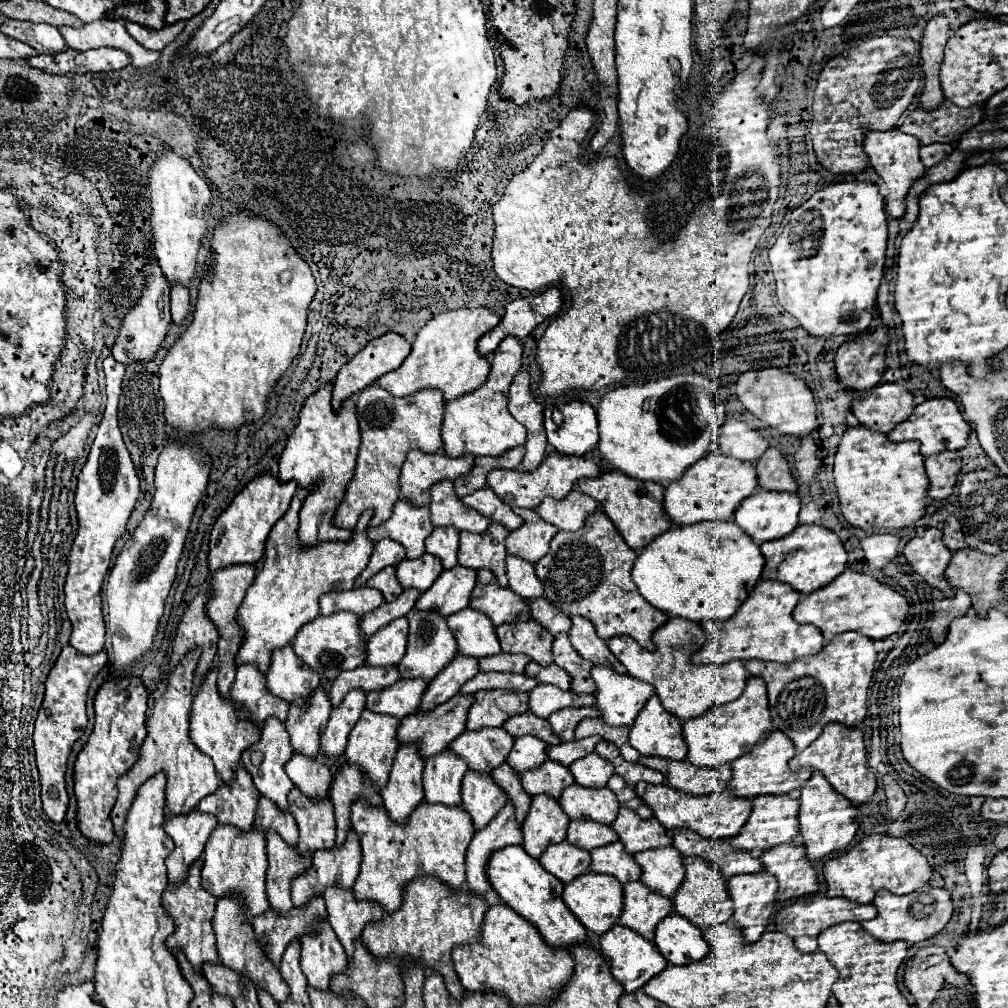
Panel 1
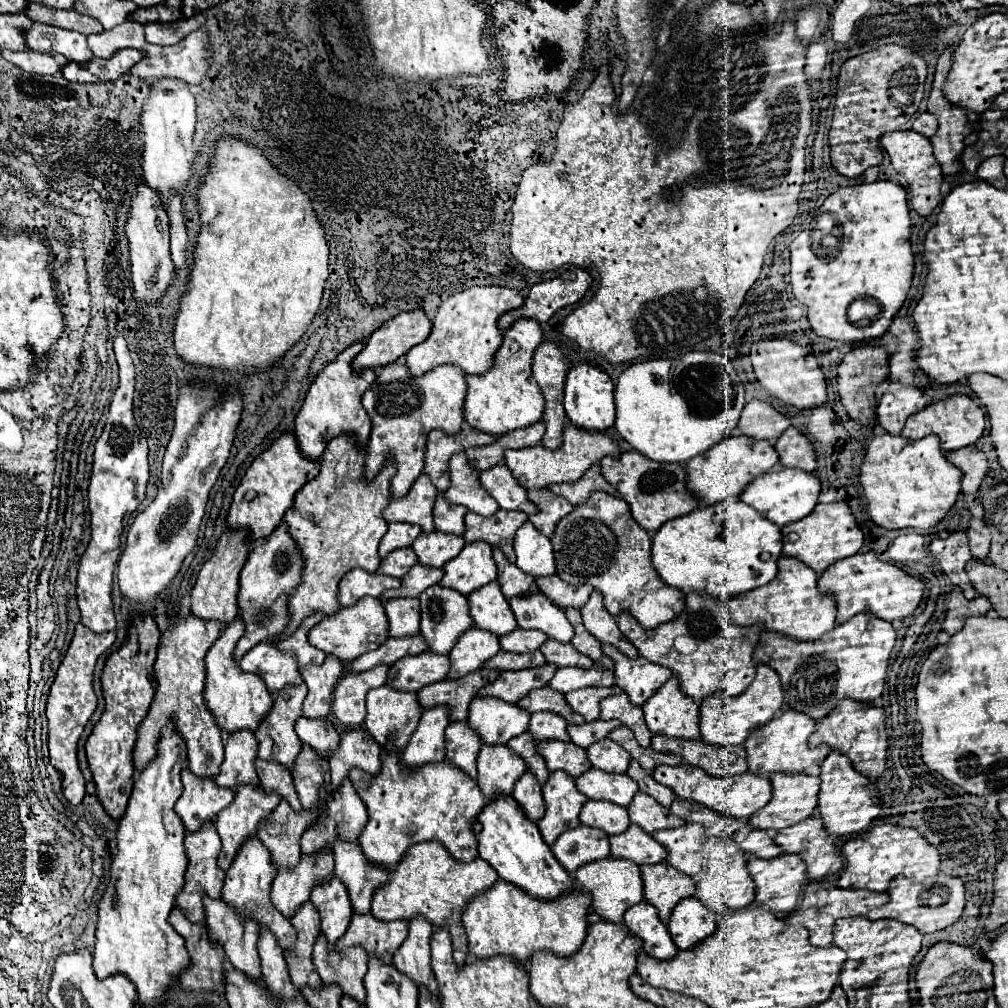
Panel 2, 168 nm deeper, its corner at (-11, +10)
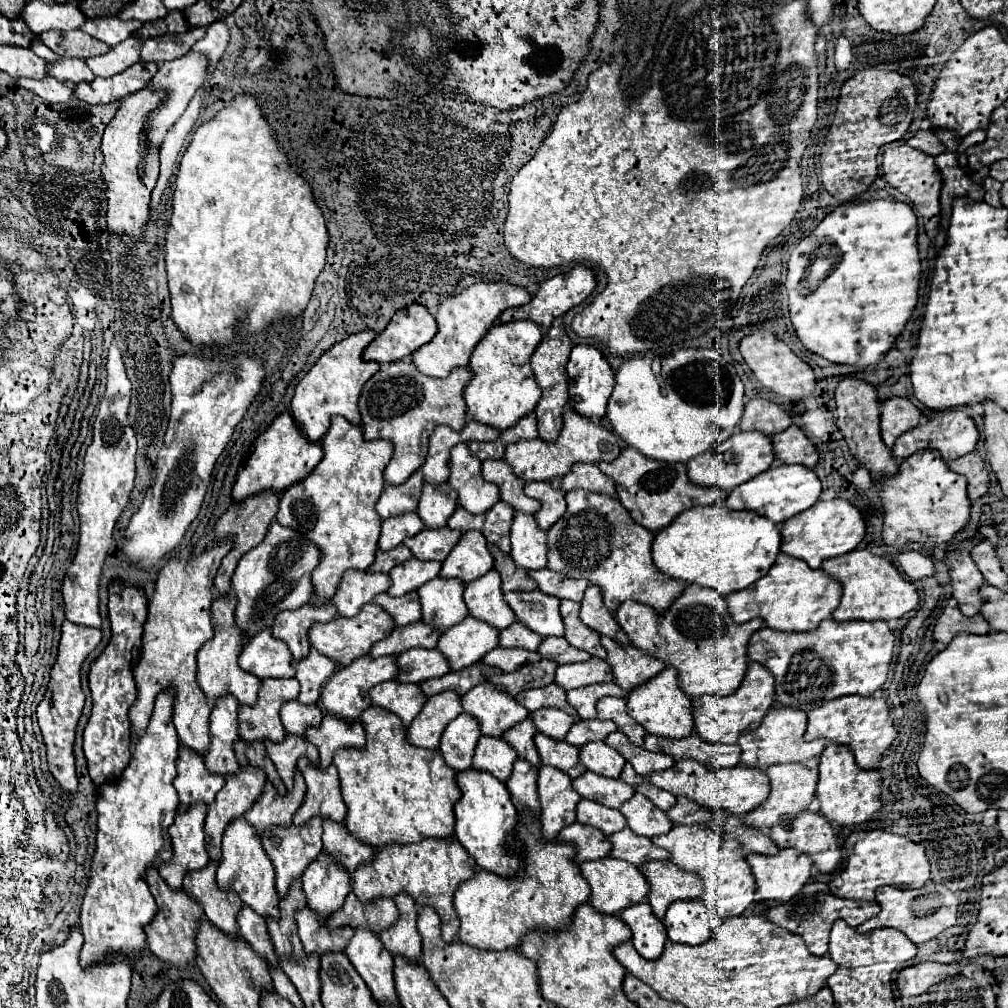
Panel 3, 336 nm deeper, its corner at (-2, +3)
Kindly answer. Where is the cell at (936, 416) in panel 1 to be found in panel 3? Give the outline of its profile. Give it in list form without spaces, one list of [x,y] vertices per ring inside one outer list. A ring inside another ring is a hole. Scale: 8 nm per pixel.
[[[947,409],[947,411],[943,411],[943,415],[939,419],[929,419],[927,423],[917,425],[917,429],[911,429],[909,433],[903,433],[901,437],[897,437],[897,441],[893,445],[893,457],[905,459],[921,449],[937,449],[945,461],[951,461],[965,453],[971,453],[975,449],[977,441],[979,441],[979,431],[977,431],[973,419],[967,413],[963,413],[961,409]]]

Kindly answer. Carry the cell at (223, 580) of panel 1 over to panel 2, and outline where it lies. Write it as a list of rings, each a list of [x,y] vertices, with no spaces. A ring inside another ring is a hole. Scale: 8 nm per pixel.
[[[280,522],[278,528],[268,538],[256,540],[256,544],[252,544],[248,562],[244,564],[240,572],[238,606],[240,606],[240,616],[246,624],[246,632],[238,640],[238,646],[234,650],[234,656],[238,660],[252,646],[280,634],[286,628],[288,624],[288,602],[286,600],[296,592],[298,584],[302,582],[302,564],[304,564],[302,552],[296,540],[290,536],[286,522]]]

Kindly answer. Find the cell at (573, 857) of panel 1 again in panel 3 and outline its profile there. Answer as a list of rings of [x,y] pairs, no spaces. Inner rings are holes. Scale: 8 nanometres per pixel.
[[[573,823],[569,827],[565,827],[559,835],[557,835],[559,843],[569,843],[577,849],[575,853],[575,863],[583,863],[583,861],[597,861],[609,855],[609,847],[611,843],[607,841],[607,837],[589,825],[581,825],[581,823]]]

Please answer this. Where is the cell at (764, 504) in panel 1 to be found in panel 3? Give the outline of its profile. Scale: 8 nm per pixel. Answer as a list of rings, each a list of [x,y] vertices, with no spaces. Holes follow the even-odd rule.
[[[773,465],[771,469],[761,473],[761,477],[753,477],[753,481],[747,481],[745,485],[733,489],[725,499],[725,505],[729,509],[755,511],[773,521],[775,525],[783,525],[787,519],[815,505],[819,495],[821,495],[821,483],[811,469],[805,469],[803,465]]]

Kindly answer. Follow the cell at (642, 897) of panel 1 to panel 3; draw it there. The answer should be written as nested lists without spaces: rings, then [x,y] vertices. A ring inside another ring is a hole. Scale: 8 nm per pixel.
[[[669,859],[665,861],[649,861],[639,867],[649,883],[647,903],[653,909],[657,919],[665,917],[667,907],[679,899],[695,899],[703,891],[703,879],[695,873],[687,873],[677,869]]]

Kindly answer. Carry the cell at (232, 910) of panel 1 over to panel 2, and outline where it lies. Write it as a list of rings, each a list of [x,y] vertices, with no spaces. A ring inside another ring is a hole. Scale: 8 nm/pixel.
[[[252,836],[246,844],[240,846],[232,866],[226,870],[226,878],[224,878],[224,888],[222,888],[222,900],[230,906],[236,906],[236,910],[246,916],[246,918],[254,918],[258,924],[266,924],[278,938],[280,948],[290,948],[296,934],[294,934],[294,926],[290,924],[290,920],[286,920],[272,904],[270,900],[270,886],[272,880],[276,876],[276,866],[270,858],[270,850],[258,840],[258,836]]]

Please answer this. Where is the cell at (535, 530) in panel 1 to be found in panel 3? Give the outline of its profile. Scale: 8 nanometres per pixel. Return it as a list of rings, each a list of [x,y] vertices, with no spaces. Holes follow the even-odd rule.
[[[533,481],[525,485],[525,495],[539,499],[541,509],[535,513],[535,521],[539,529],[547,531],[563,513],[565,513],[565,493],[559,489],[553,489],[545,481]]]

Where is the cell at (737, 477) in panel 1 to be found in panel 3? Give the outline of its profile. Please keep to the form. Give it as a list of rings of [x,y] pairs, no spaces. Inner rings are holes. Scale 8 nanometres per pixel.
[[[747,431],[747,433],[735,433],[733,437],[729,437],[729,441],[723,441],[721,445],[709,449],[709,453],[701,453],[693,457],[693,461],[687,463],[687,475],[699,487],[717,487],[723,493],[731,493],[741,483],[769,469],[773,461],[775,455],[773,455],[771,439],[765,437],[763,433]]]

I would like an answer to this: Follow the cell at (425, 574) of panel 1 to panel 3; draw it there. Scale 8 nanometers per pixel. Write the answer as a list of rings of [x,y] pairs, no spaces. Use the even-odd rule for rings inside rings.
[[[447,527],[443,529],[423,529],[415,537],[409,537],[403,541],[405,547],[411,549],[413,557],[421,561],[445,561],[451,549],[457,545],[461,533],[451,531]]]

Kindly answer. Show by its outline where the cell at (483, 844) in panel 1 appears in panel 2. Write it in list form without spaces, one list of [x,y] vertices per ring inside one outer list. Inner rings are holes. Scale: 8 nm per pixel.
[[[526,770],[518,778],[518,782],[512,790],[512,796],[514,796],[514,800],[518,800],[518,804],[522,806],[522,810],[526,812],[526,816],[532,822],[538,822],[544,816],[546,806],[544,806],[544,800],[542,800],[542,790],[540,790],[536,776],[530,770]]]

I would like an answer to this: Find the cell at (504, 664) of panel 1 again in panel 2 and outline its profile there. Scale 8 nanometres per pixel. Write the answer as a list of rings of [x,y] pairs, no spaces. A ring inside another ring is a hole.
[[[516,628],[510,634],[500,638],[500,646],[506,652],[520,652],[522,654],[522,652],[536,652],[546,640],[548,640],[548,636],[538,630]]]

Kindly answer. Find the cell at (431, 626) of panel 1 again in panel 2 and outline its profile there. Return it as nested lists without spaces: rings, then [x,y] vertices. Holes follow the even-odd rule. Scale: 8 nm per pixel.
[[[434,584],[420,594],[420,606],[422,606],[420,634],[430,644],[430,650],[436,654],[448,654],[452,650],[452,646],[456,644],[456,640],[460,638],[460,634],[474,624],[470,618],[468,598],[464,594],[458,594],[458,590],[444,588],[440,584]]]

